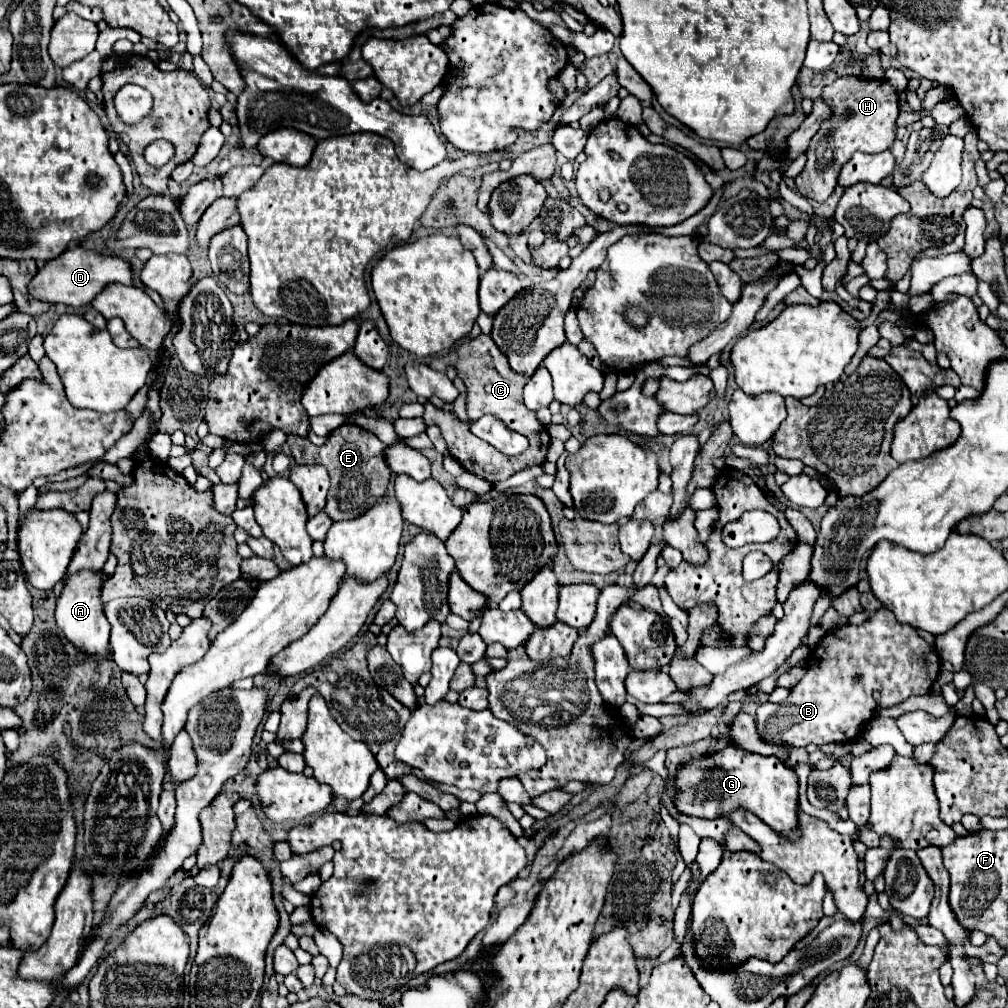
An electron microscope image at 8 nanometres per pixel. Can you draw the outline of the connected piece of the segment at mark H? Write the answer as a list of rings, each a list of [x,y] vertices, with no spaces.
[[[842,75],[832,85],[826,85],[820,93],[824,103],[832,109],[832,117],[824,119],[818,133],[812,137],[806,151],[806,167],[794,179],[800,195],[826,201],[836,187],[836,177],[842,165],[852,157],[852,153],[880,153],[892,147],[896,137],[896,117],[898,117],[898,93],[886,79],[860,79],[856,75]]]

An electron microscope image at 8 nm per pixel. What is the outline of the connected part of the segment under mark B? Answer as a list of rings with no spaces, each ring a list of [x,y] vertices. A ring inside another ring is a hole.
[[[886,607],[878,609],[874,617],[862,625],[844,625],[832,629],[824,635],[818,647],[806,659],[806,675],[800,679],[796,687],[792,687],[790,697],[782,705],[764,703],[756,711],[756,729],[758,735],[772,745],[778,747],[806,747],[810,743],[848,743],[860,737],[860,731],[866,721],[874,717],[878,707],[892,707],[906,701],[910,695],[926,695],[930,693],[934,681],[938,679],[940,657],[932,645],[928,645],[918,633],[906,625],[896,621],[894,613]],[[854,675],[860,675],[860,681],[854,681]]]

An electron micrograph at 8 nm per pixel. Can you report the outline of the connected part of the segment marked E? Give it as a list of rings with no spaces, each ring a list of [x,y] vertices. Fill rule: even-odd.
[[[344,423],[338,429],[334,429],[328,435],[328,441],[320,447],[312,445],[308,439],[298,435],[288,435],[286,445],[290,447],[296,463],[322,463],[328,469],[332,485],[328,491],[328,503],[324,511],[332,521],[360,517],[368,511],[368,507],[372,507],[376,501],[380,501],[386,495],[390,483],[390,467],[382,457],[386,445],[374,433],[352,423]],[[336,497],[338,501],[332,501]]]

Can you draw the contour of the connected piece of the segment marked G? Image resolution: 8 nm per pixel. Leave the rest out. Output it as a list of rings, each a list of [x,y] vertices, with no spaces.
[[[728,745],[710,755],[698,755],[682,763],[674,779],[674,807],[690,817],[718,819],[730,817],[736,809],[752,811],[776,833],[796,839],[796,811],[798,811],[798,777],[778,757],[764,757],[750,753],[738,745]]]

